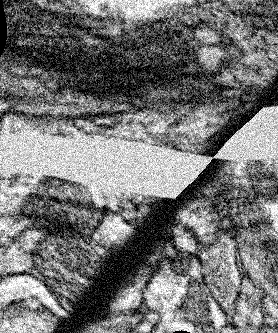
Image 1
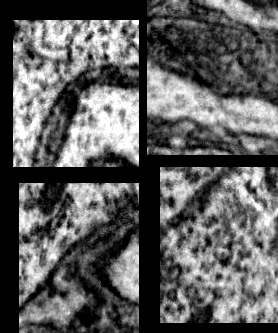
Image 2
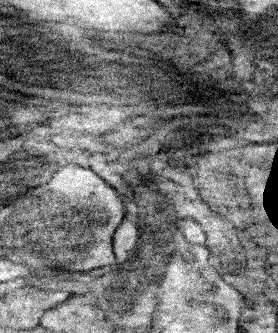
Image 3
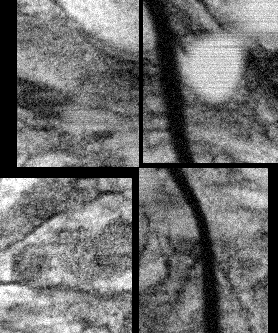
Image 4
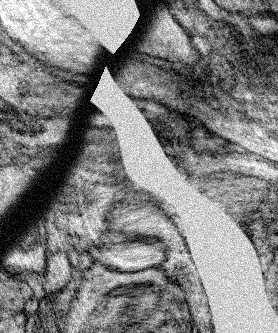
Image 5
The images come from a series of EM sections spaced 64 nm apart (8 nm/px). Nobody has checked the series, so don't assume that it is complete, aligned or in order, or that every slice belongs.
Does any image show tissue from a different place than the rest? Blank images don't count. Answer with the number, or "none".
2

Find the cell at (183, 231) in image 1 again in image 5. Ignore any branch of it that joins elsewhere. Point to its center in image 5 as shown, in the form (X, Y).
(121, 255)

